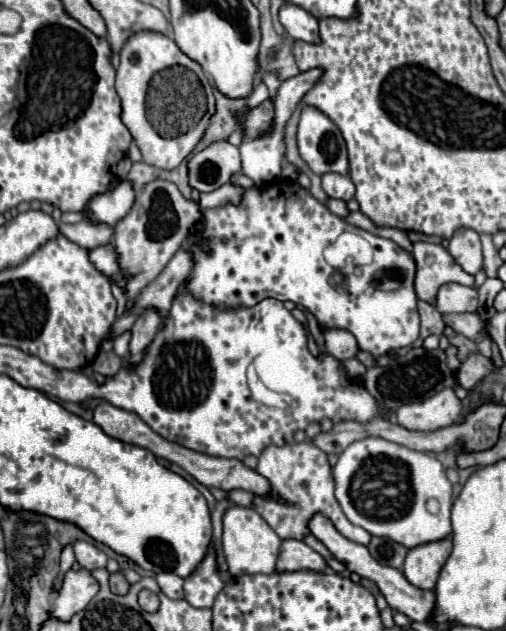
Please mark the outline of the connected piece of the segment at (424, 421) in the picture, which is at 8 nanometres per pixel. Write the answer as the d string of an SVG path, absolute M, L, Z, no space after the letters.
M443 389L427 401L403 405L395 411L397 423L409 431L437 431L455 423L463 409L453 389Z

